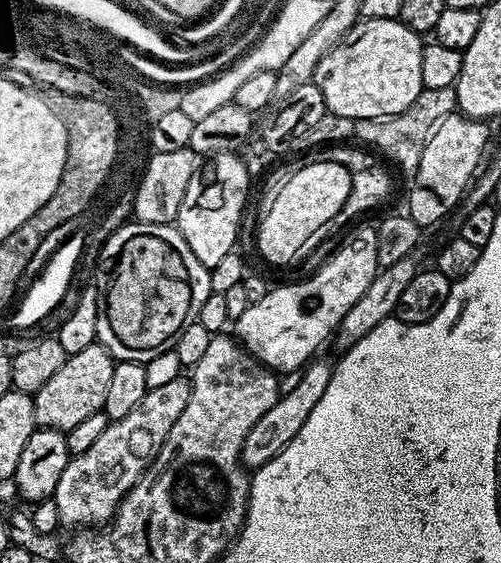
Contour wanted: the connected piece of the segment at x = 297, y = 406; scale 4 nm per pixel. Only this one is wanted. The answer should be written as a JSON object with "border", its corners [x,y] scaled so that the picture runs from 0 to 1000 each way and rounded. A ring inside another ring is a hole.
{"border":[[[621,641],[603,657],[599,675],[587,680],[583,696],[563,700],[555,714],[543,718],[543,725],[535,725],[535,732],[527,732],[527,739],[519,739],[519,746],[511,746],[503,767],[495,767],[495,774],[487,782],[485,828],[501,837],[519,833],[527,824],[535,824],[535,817],[543,817],[543,810],[561,803],[575,789],[575,782],[583,782],[591,774],[591,767],[599,767],[599,760],[607,760],[607,746],[615,746],[623,725],[631,725],[631,718],[639,718],[639,703],[647,703],[647,689],[655,689],[659,680],[661,645],[635,641]]]}

